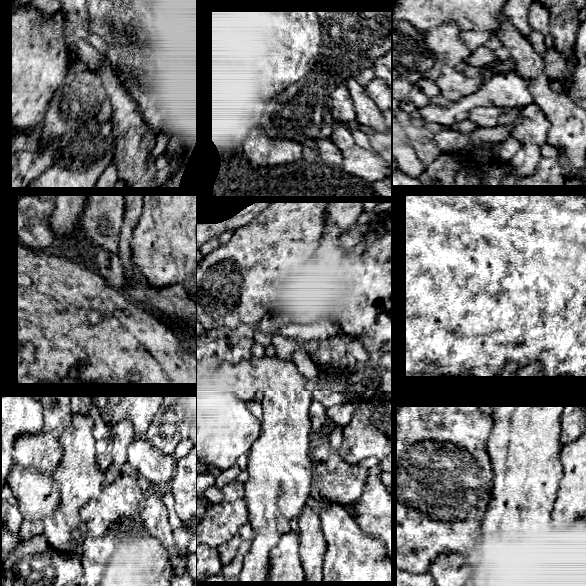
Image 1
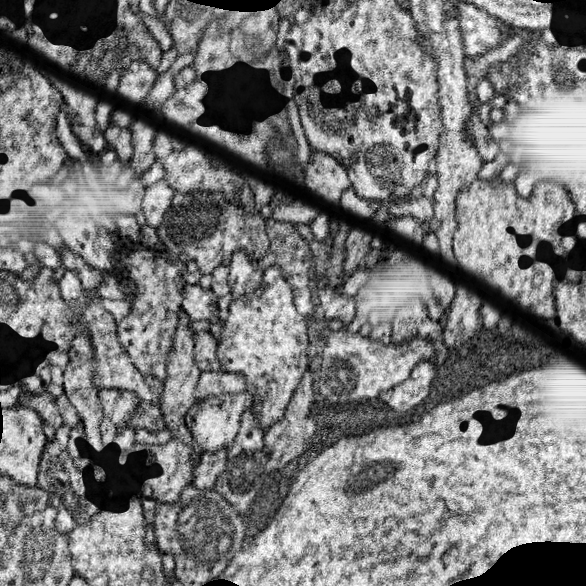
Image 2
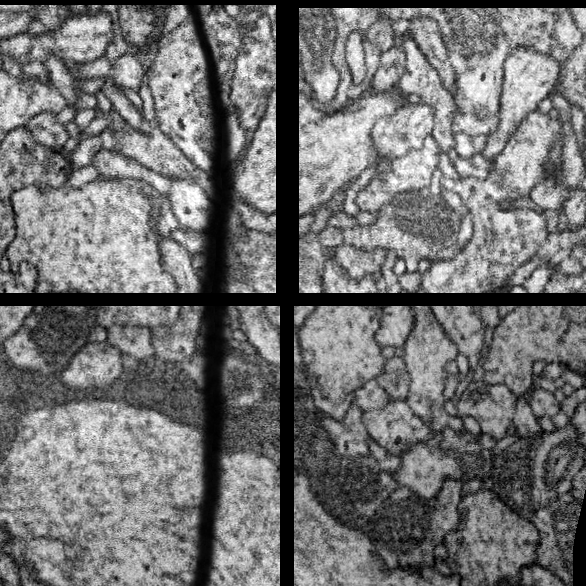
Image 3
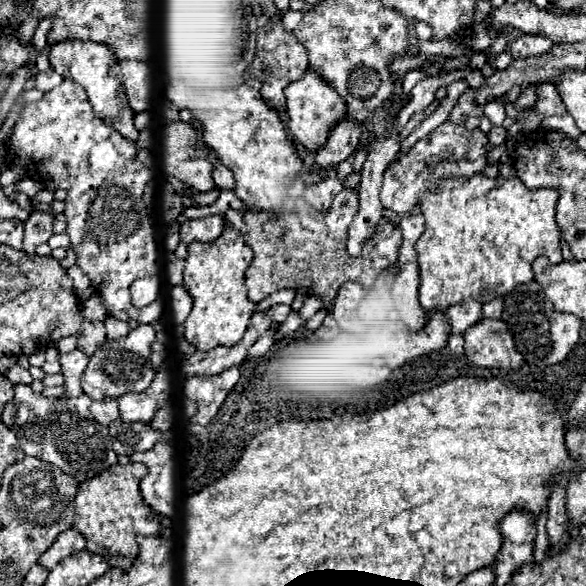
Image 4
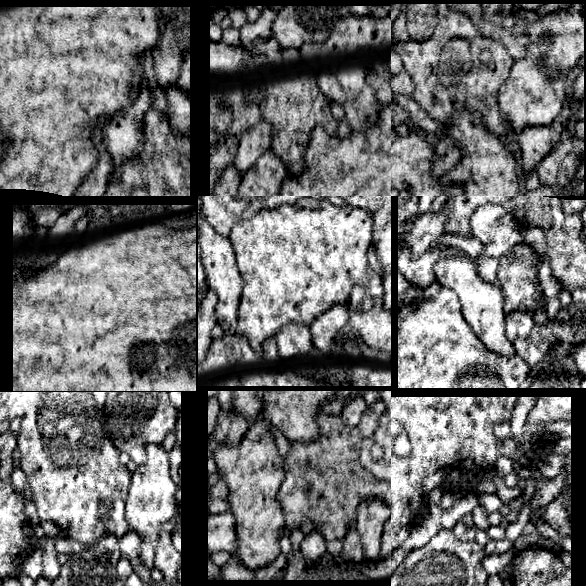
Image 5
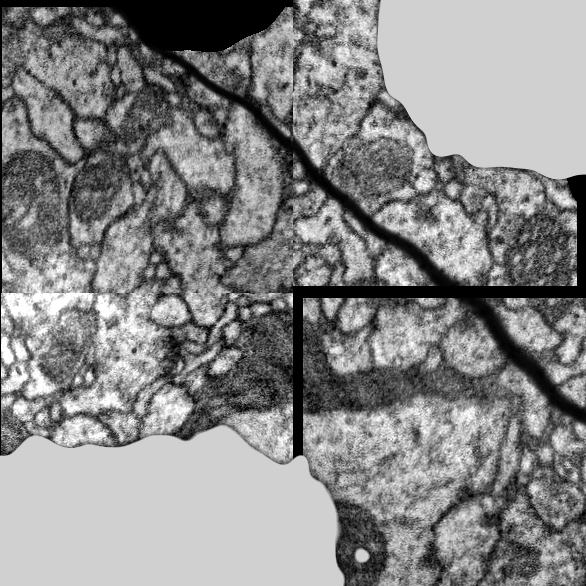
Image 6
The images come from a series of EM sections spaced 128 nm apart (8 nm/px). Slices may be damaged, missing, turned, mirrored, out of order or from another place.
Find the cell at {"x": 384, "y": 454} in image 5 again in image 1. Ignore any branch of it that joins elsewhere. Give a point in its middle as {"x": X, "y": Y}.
{"x": 410, "y": 487}

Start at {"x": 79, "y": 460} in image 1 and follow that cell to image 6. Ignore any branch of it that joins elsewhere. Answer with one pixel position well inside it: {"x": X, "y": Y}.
{"x": 126, "y": 246}

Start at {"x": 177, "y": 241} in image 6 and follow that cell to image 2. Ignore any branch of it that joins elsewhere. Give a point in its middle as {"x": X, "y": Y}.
{"x": 264, "y": 339}

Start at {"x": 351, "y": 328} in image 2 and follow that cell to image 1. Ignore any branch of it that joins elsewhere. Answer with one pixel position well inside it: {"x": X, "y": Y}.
{"x": 222, "y": 521}

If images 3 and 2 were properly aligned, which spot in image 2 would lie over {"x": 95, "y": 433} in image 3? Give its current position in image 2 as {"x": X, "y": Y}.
{"x": 529, "y": 405}

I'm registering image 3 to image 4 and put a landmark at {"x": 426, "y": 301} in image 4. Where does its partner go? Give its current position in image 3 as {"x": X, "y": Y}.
{"x": 168, "y": 324}

